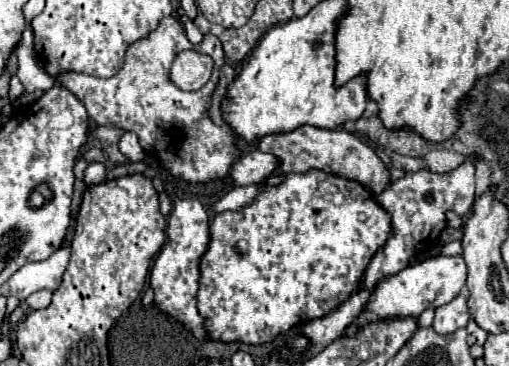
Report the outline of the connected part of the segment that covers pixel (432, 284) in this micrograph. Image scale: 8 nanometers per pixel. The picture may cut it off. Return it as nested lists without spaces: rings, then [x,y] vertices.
[[[438,255],[438,257],[426,259],[422,263],[410,265],[406,269],[402,269],[400,273],[386,277],[378,283],[378,287],[376,287],[374,295],[370,297],[366,309],[356,319],[356,323],[350,325],[344,331],[344,335],[352,335],[358,327],[362,327],[362,325],[366,325],[368,321],[374,321],[374,319],[410,317],[410,315],[418,317],[428,307],[436,309],[436,307],[452,301],[460,293],[460,289],[464,287],[464,281],[466,281],[466,265],[464,265],[464,259],[460,255],[456,255],[456,257]]]

